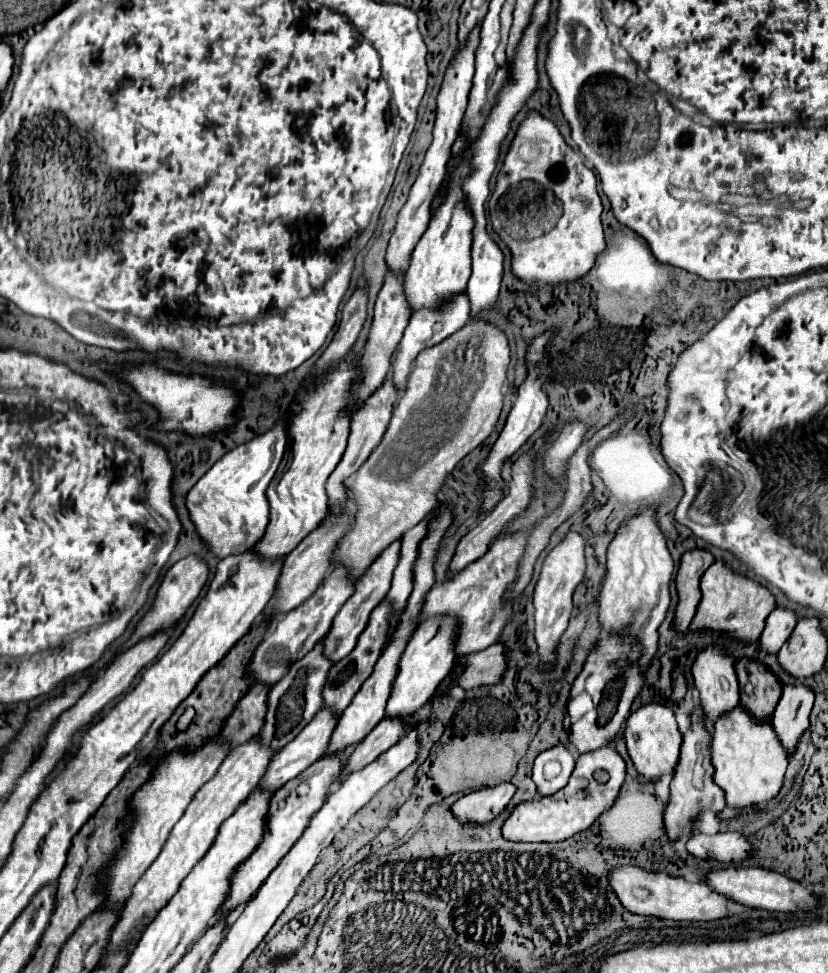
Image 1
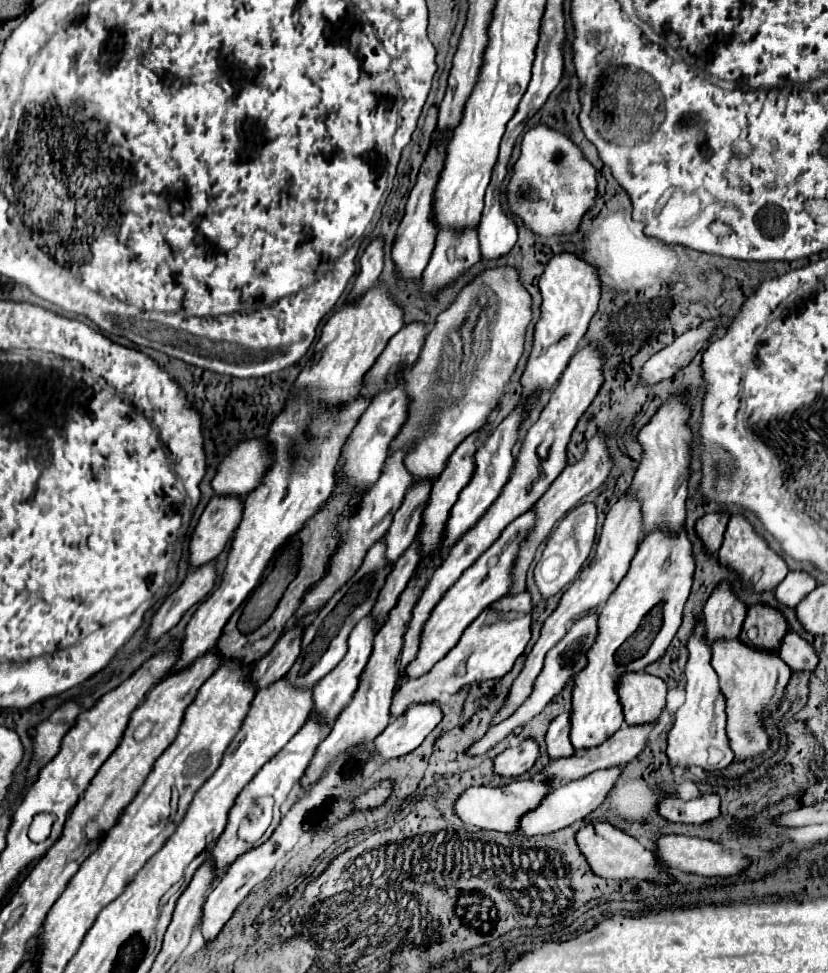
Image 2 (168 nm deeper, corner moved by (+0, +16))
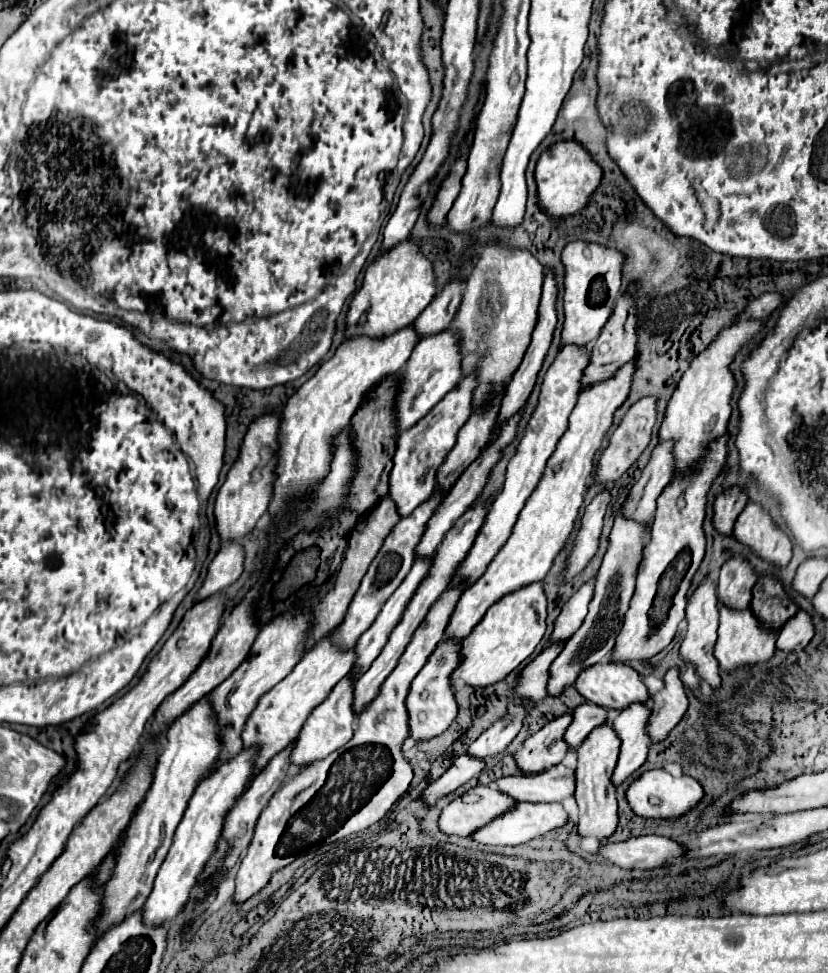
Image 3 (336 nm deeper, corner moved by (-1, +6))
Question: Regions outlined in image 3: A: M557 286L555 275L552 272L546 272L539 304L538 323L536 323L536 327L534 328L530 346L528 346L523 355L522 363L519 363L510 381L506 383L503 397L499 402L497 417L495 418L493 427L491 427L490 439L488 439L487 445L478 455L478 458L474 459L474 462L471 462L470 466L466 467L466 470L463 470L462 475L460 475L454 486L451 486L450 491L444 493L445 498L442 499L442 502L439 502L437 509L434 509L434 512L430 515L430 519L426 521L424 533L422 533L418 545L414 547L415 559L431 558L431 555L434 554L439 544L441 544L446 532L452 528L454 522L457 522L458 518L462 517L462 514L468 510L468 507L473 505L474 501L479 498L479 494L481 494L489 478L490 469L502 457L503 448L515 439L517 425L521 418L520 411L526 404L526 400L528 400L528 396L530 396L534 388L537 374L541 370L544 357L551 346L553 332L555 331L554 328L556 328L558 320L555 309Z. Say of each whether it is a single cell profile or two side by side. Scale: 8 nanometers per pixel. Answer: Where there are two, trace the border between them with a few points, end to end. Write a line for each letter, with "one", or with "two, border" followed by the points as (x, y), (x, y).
A: two, border (519, 414), (516, 413), (510, 417), (498, 430), (497, 436), (492, 443), (487, 445)

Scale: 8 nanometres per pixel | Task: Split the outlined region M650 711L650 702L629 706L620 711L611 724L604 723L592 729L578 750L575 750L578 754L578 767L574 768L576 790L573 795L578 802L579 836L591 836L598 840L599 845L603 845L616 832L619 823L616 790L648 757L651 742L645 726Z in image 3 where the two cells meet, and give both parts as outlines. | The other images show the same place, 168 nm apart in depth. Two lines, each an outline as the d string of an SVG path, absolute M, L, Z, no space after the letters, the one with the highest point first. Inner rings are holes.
M650 702L629 706L620 711L611 723L621 741L620 754L611 775L611 782L616 790L648 757L651 742L645 726L650 711Z
M604 723L586 736L578 750L577 764L575 767L576 790L573 794L578 802L578 834L586 838L591 836L598 840L599 845L607 843L616 832L619 819L617 816L617 793L612 785L611 775L616 767L620 754L621 741L618 733L610 723Z

